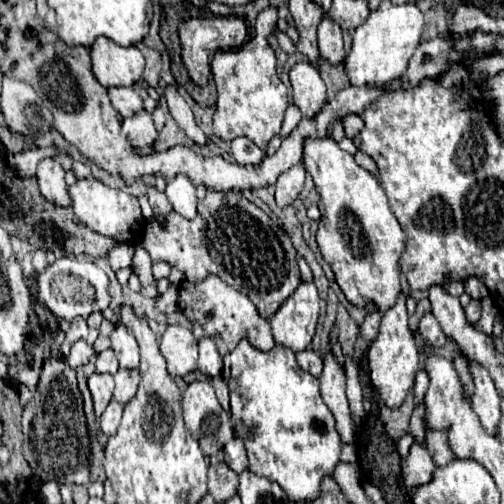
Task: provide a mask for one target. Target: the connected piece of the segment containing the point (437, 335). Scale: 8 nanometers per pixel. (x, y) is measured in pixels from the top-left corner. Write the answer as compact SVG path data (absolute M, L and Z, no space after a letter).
M426 314L422 316L420 320L420 334L432 344L432 346L444 346L446 344L446 336L438 324L438 320L432 316L432 314Z

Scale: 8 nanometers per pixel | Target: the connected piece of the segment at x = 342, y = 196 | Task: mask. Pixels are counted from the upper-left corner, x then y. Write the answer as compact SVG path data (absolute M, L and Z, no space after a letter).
M332 138L306 140L304 168L314 178L320 194L324 228L318 228L316 242L336 276L340 290L348 302L358 308L364 308L368 300L386 312L392 304L396 304L402 292L400 256L404 252L406 236L388 206L384 190L376 178L360 168L348 152L340 150Z

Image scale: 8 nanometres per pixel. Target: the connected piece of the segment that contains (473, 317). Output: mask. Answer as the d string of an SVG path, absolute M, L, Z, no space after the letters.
M470 300L470 304L466 306L466 318L476 324L480 320L480 314L482 314L482 304L480 300Z

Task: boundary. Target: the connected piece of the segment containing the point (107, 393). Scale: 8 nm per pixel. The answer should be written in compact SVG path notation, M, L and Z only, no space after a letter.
M96 372L88 378L88 388L90 388L92 398L94 398L94 412L96 412L96 416L100 416L112 400L114 378L112 378L112 374L98 374Z

